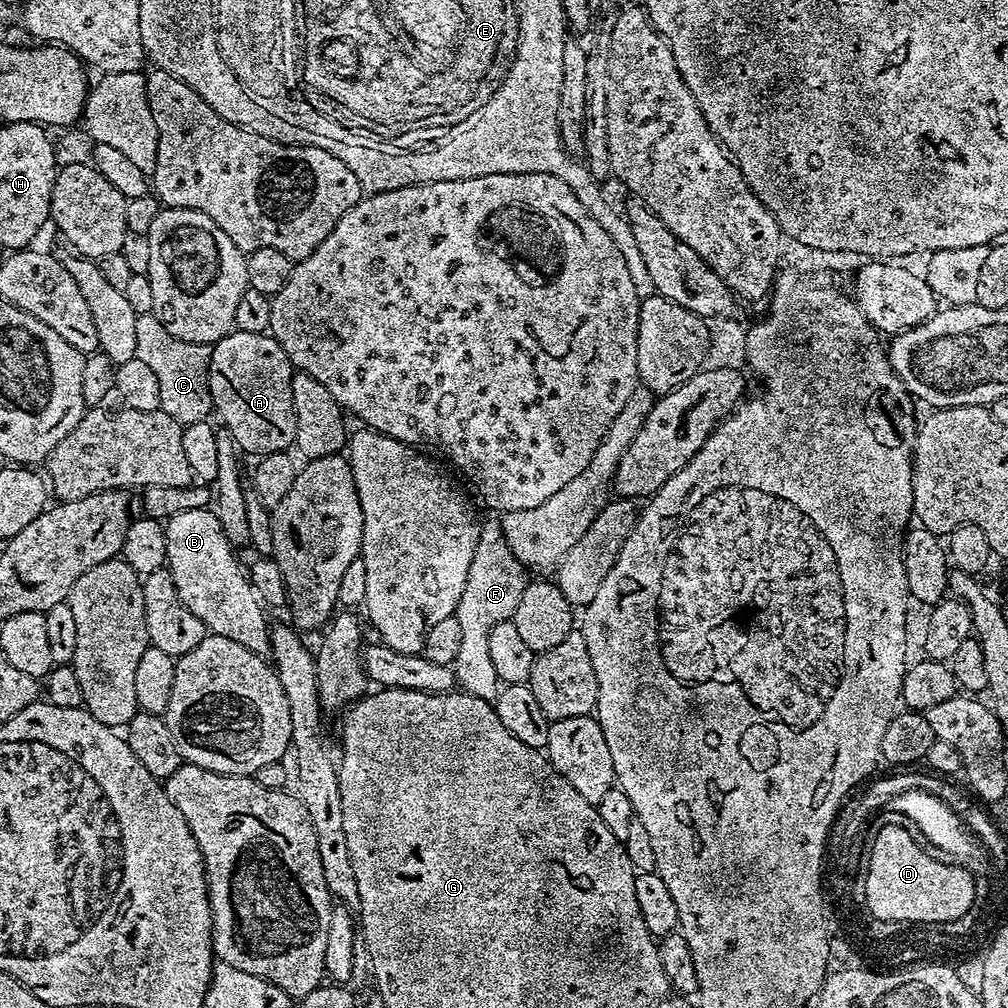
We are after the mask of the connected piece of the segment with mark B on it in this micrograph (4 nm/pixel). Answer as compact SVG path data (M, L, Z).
M211 507L199 508L198 510L182 510L182 514L174 514L164 524L164 533L166 534L166 558L168 573L174 578L174 586L178 590L178 598L182 598L182 602L186 606L186 610L190 610L190 614L194 614L205 626L205 629L213 636L221 636L222 638L230 638L230 642L238 642L238 646L246 646L246 650L250 650L254 654L262 657L267 657L270 653L270 634L268 633L270 627L270 619L264 611L265 605L262 603L259 596L256 595L256 589L252 587L252 581L249 573L242 565L236 561L237 549L226 538L226 534L222 530L222 526L218 522L215 511Z

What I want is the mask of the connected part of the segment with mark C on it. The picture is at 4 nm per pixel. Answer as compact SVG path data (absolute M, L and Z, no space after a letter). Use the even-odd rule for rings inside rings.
M152 313L136 317L136 356L157 375L161 387L160 409L182 426L207 419L213 411L209 394L208 372L211 347L207 344L183 342L175 338Z

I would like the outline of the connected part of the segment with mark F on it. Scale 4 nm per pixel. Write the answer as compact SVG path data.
M492 519L481 523L478 546L474 546L474 558L466 578L466 590L462 590L462 598L458 598L456 617L462 629L462 647L458 649L454 665L459 691L489 702L495 701L502 687L494 670L494 661L490 658L490 630L494 630L498 622L512 619L514 610L518 610L522 590L530 582L522 562L514 558L514 550L510 550L506 534L502 534L499 519Z

